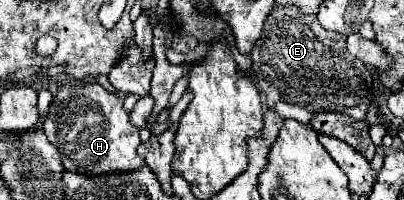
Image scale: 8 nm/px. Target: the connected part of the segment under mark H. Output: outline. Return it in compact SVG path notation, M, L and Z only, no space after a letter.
M64 82L64 84L60 84L60 88L50 104L50 112L42 118L42 130L48 136L48 140L58 148L64 168L70 172L108 174L108 172L136 170L144 164L144 160L136 152L136 148L140 144L138 128L130 122L130 114L124 110L122 98L118 94L104 90L98 82Z

